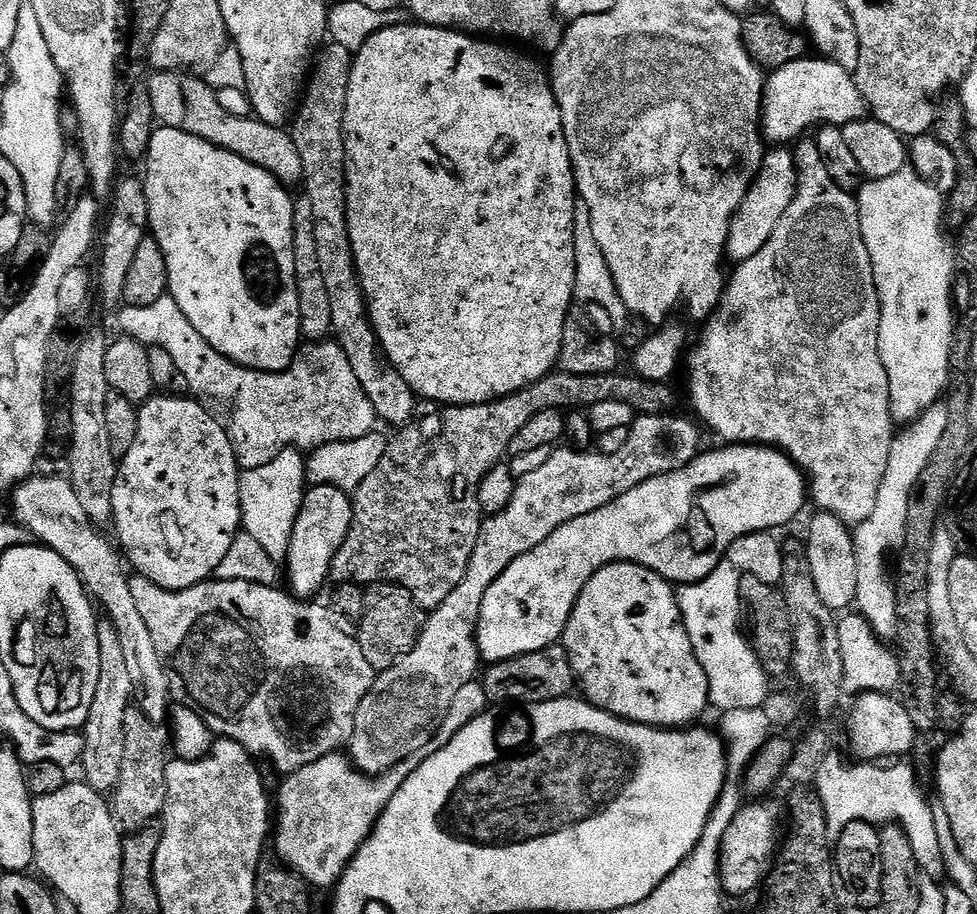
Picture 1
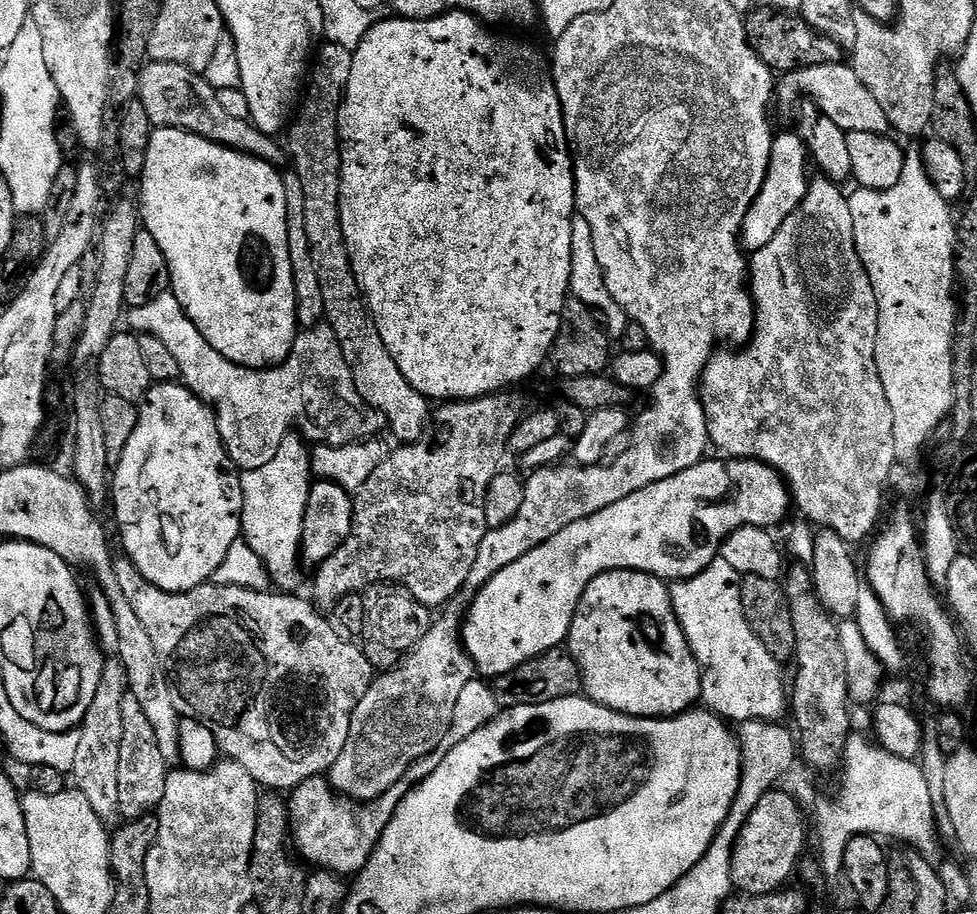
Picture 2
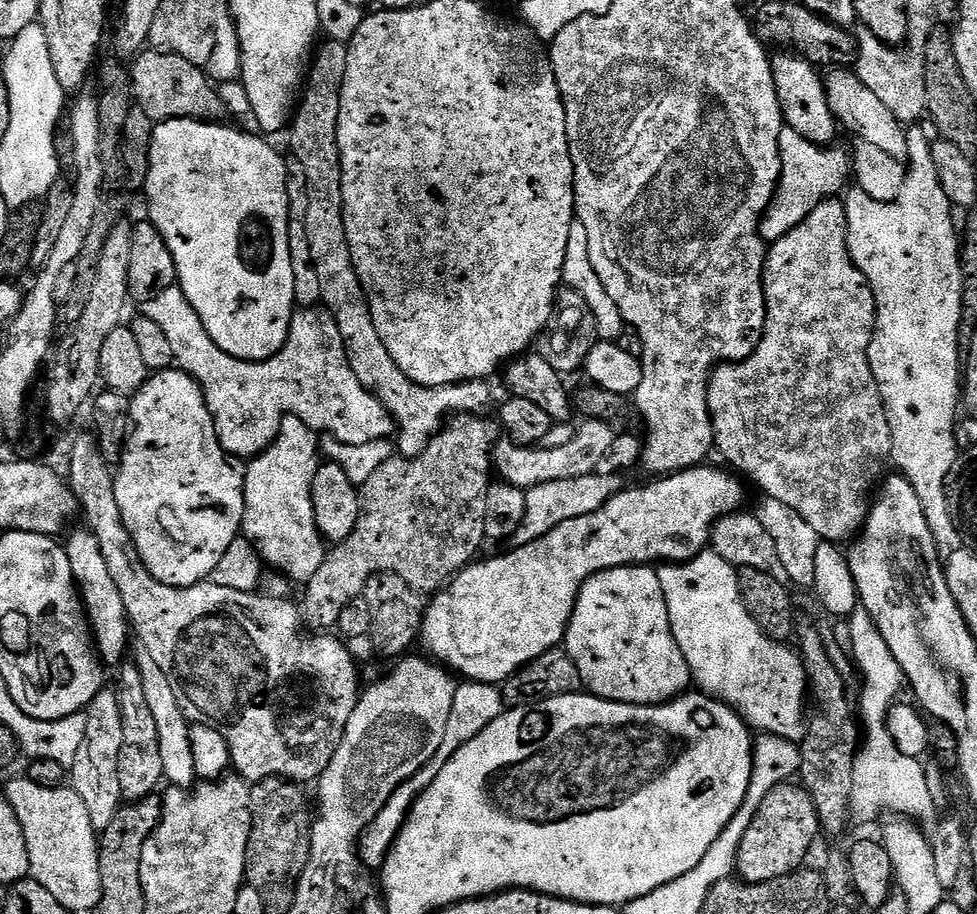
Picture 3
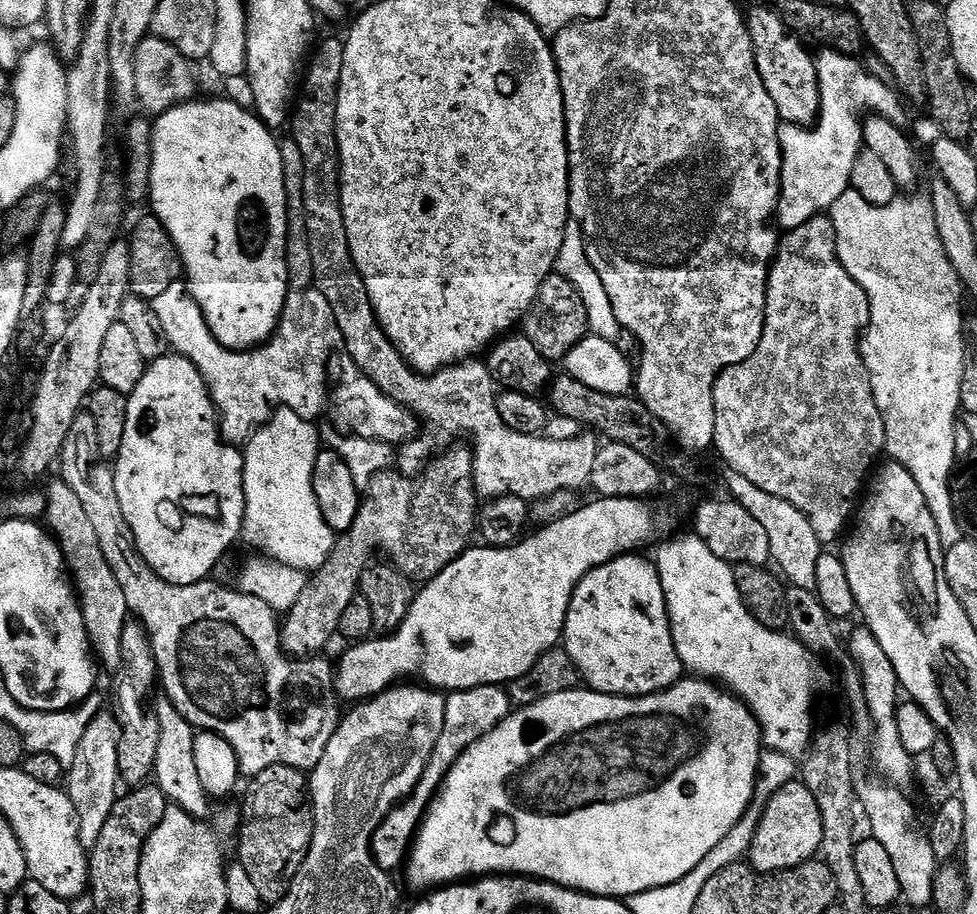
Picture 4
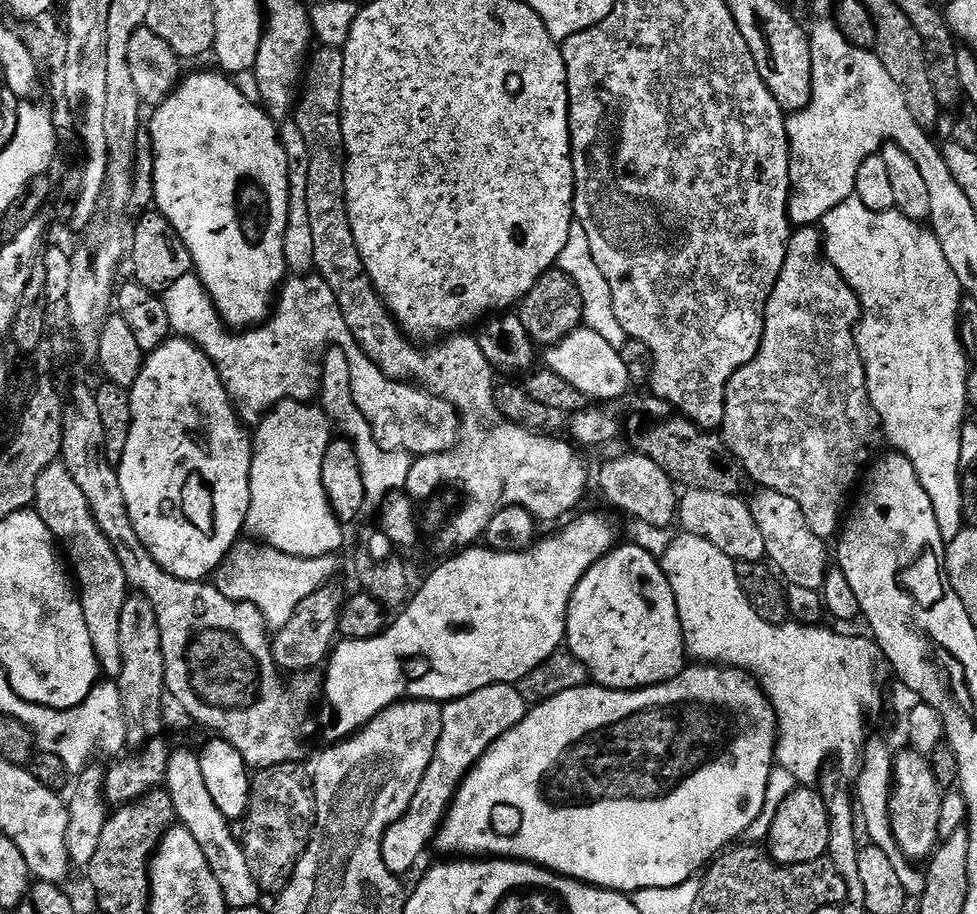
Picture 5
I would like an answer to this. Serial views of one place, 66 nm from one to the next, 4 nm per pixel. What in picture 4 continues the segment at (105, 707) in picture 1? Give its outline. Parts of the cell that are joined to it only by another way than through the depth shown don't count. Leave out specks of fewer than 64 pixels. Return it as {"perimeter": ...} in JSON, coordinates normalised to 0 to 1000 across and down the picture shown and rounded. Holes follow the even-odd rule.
{"perimeter":[[[118,782],[98,783],[80,816],[74,839],[68,845],[68,865],[76,877],[82,919],[90,930],[100,921],[100,912],[104,912],[104,904],[108,904],[108,895],[113,895],[113,886],[117,886],[121,874],[119,861],[125,858],[121,842],[122,815],[122,787]]]}

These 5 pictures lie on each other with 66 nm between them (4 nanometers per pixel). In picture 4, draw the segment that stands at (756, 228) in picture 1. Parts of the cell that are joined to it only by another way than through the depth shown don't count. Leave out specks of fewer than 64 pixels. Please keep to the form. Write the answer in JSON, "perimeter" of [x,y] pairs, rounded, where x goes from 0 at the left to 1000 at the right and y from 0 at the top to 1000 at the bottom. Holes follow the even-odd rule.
{"perimeter":[[[849,51],[840,57],[843,58],[834,62],[839,91],[839,127],[830,139],[819,140],[805,135],[798,138],[800,199],[792,241],[802,254],[817,252],[817,247],[846,233],[854,221],[871,207],[874,177],[878,177],[884,158],[880,123],[917,133],[926,118],[922,106],[912,95],[909,97],[899,84],[892,83],[877,62]]]}

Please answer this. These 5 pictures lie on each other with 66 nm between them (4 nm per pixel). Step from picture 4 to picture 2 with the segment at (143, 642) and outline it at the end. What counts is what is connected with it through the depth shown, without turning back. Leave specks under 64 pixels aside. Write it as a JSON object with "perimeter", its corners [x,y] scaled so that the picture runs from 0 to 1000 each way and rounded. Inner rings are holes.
{"perimeter":[[[134,759],[125,764],[125,825],[121,825],[122,892],[133,898],[159,889],[166,877],[166,869],[170,869],[173,844],[174,837],[170,829],[166,829],[166,821],[162,821],[162,803],[158,803],[158,794],[154,794],[141,764]]]}

